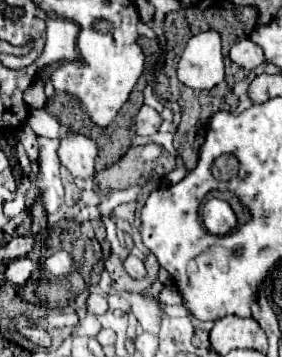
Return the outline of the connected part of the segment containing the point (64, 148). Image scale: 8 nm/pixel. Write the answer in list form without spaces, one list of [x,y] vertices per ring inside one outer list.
[[[66,134],[58,144],[58,160],[70,170],[76,178],[94,178],[94,160],[98,148],[96,144],[82,134]]]

